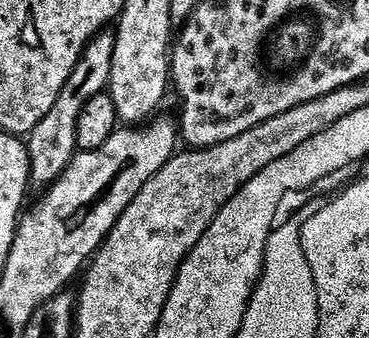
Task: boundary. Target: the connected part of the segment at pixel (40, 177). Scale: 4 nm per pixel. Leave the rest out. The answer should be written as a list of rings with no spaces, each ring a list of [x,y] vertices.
[[[100,32],[91,39],[90,44],[83,49],[79,63],[75,65],[75,71],[69,76],[65,88],[61,88],[61,92],[57,96],[53,108],[45,116],[45,120],[41,120],[36,126],[30,127],[28,134],[31,135],[26,135],[25,145],[31,161],[30,185],[32,187],[46,188],[50,186],[52,182],[63,175],[65,168],[71,165],[71,160],[77,153],[75,136],[79,116],[85,108],[85,104],[89,104],[89,100],[93,100],[93,96],[104,93],[108,89],[114,47],[114,33]]]

